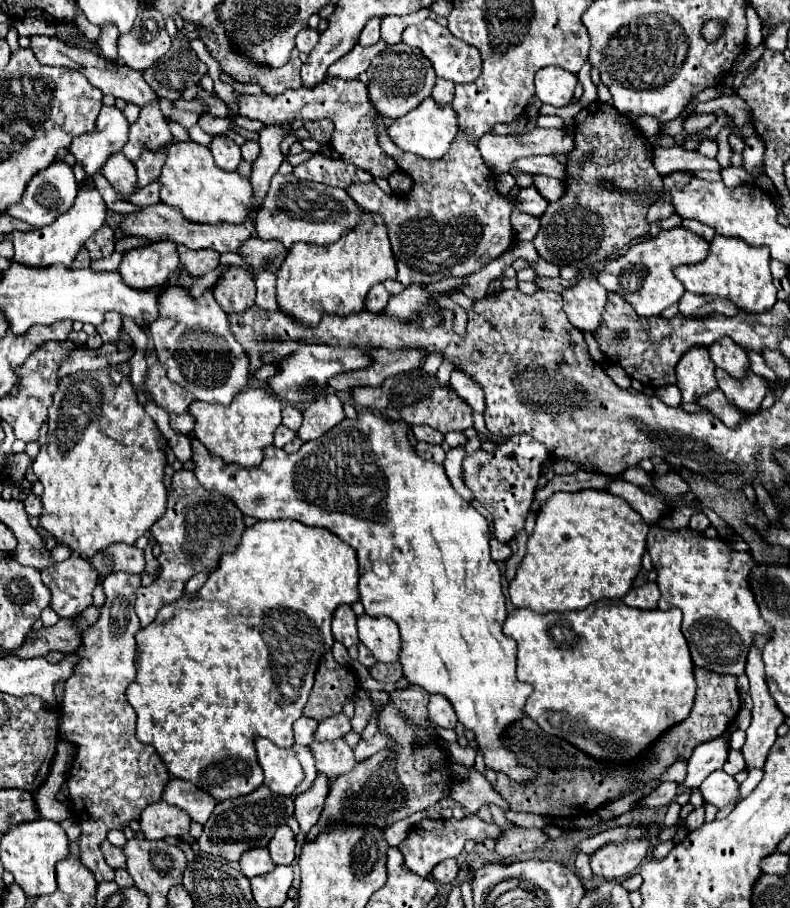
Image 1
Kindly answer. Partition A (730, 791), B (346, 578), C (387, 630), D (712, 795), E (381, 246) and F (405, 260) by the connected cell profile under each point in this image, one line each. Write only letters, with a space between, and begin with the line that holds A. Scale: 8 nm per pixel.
A D
B
C
E
F

